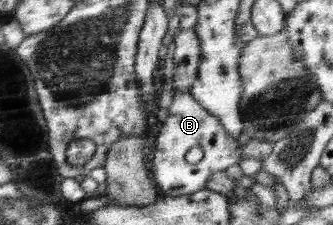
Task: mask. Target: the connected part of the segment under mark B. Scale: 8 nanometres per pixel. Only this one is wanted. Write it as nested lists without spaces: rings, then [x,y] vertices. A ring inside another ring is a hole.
[[[176,93],[168,108],[168,120],[163,123],[148,154],[148,164],[156,187],[166,197],[192,195],[207,188],[216,171],[224,171],[228,166],[240,162],[240,146],[236,138],[228,135],[219,118],[204,109],[190,93]],[[200,146],[203,158],[196,164],[186,161],[184,156],[190,148]]]

